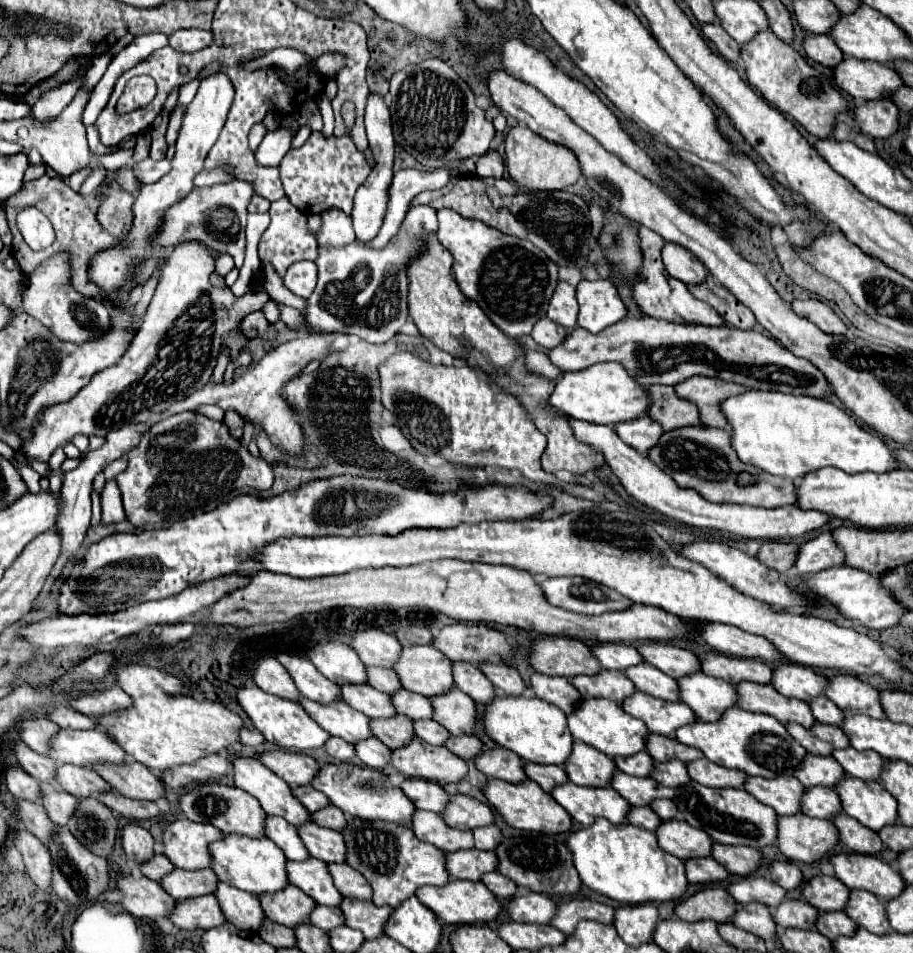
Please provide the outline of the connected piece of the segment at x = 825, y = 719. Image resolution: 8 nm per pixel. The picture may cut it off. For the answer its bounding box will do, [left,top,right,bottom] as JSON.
[810,698,844,726]

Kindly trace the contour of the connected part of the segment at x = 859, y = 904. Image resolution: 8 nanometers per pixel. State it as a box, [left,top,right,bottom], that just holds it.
[844,890,890,934]

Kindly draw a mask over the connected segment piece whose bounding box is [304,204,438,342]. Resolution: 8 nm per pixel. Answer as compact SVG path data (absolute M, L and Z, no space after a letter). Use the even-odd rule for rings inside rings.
M412 206L408 210L406 222L402 224L400 232L390 240L390 246L386 246L384 250L370 250L370 248L362 248L358 244L348 244L342 246L338 250L322 250L316 258L316 266L318 266L318 284L316 290L312 294L312 302L308 300L308 308L304 314L306 324L314 330L314 332L346 332L346 334L356 334L366 342L386 342L390 340L406 322L408 316L408 306L406 306L406 290L408 290L408 282L406 282L406 262L416 256L426 240L424 236L428 232L436 232L438 222L436 222L436 210L430 206Z

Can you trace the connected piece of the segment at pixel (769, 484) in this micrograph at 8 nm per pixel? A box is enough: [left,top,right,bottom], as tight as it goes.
[648,426,794,508]

